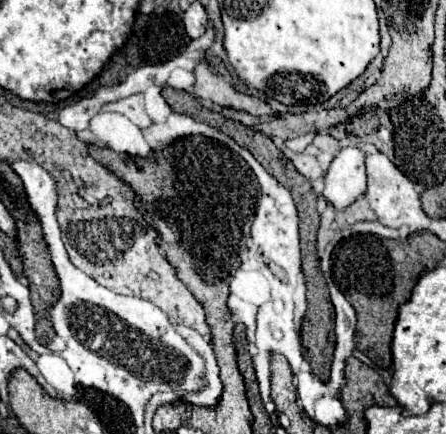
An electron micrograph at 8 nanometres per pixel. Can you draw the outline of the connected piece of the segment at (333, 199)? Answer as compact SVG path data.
M357 147L341 149L327 175L323 197L335 211L345 211L351 203L355 203L361 195L365 195L365 155Z

